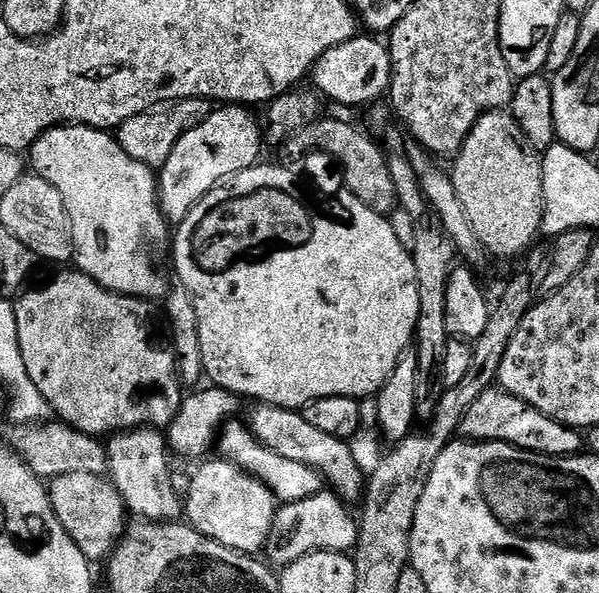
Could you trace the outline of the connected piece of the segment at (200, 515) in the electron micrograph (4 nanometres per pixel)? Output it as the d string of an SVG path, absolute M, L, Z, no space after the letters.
M204 461L204 466L191 474L191 487L185 496L186 521L215 542L240 550L242 554L258 555L274 528L276 496L261 479L242 470L235 462L218 461Z

